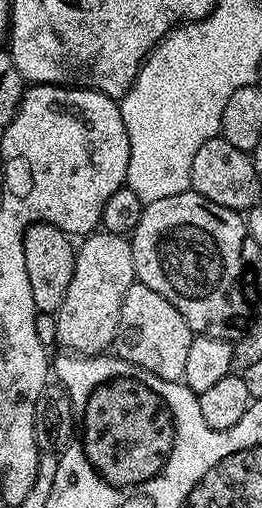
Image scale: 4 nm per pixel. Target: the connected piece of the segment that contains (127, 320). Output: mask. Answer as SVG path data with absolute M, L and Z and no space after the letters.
M134 282L123 298L123 310L119 314L119 330L111 345L121 360L131 362L164 380L181 380L183 365L187 362L187 350L195 333L187 326L183 314L146 284Z

